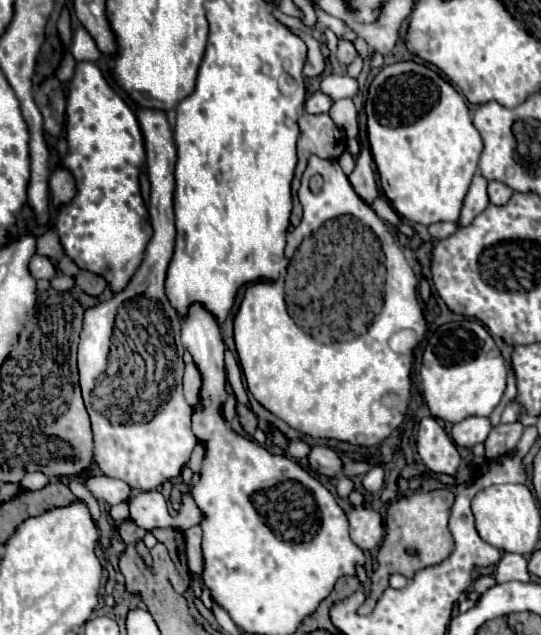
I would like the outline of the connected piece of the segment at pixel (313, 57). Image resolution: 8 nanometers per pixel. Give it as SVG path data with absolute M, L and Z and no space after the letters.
M289 28L289 30L297 36L301 36L303 42L307 44L307 60L305 60L305 66L303 66L303 74L305 76L319 76L325 68L325 58L321 54L321 44L309 32L295 30L295 28Z

